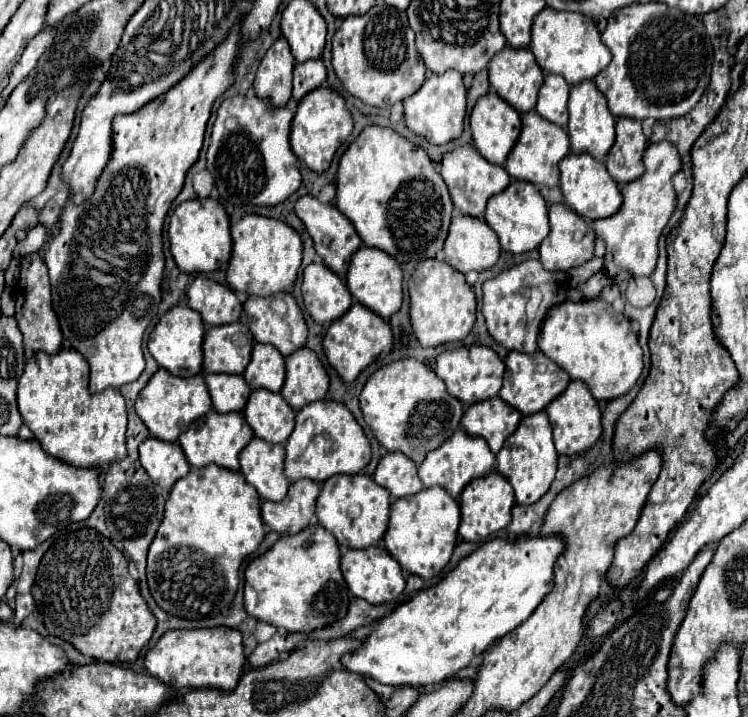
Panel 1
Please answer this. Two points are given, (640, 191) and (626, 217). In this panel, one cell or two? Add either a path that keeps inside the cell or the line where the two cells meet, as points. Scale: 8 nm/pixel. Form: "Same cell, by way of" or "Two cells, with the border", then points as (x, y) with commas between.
Same cell, by way of (630, 203)

